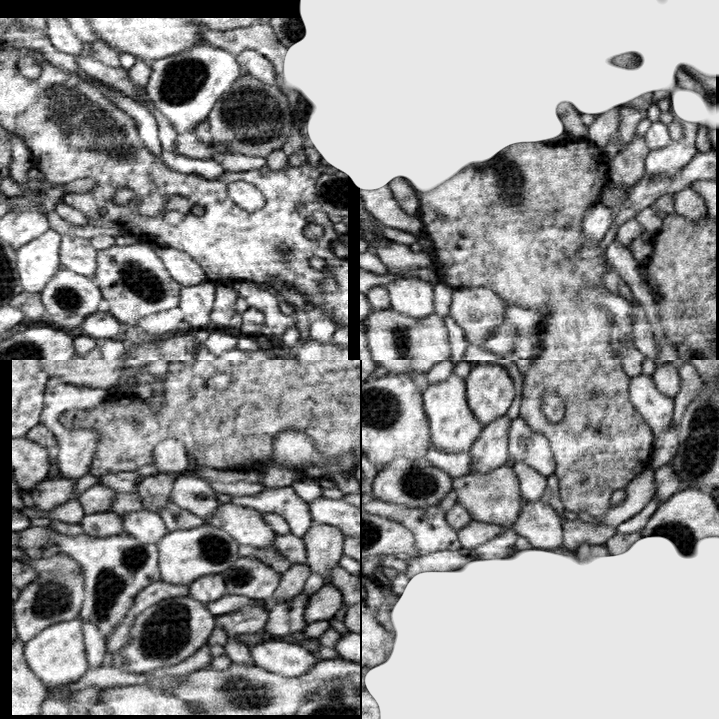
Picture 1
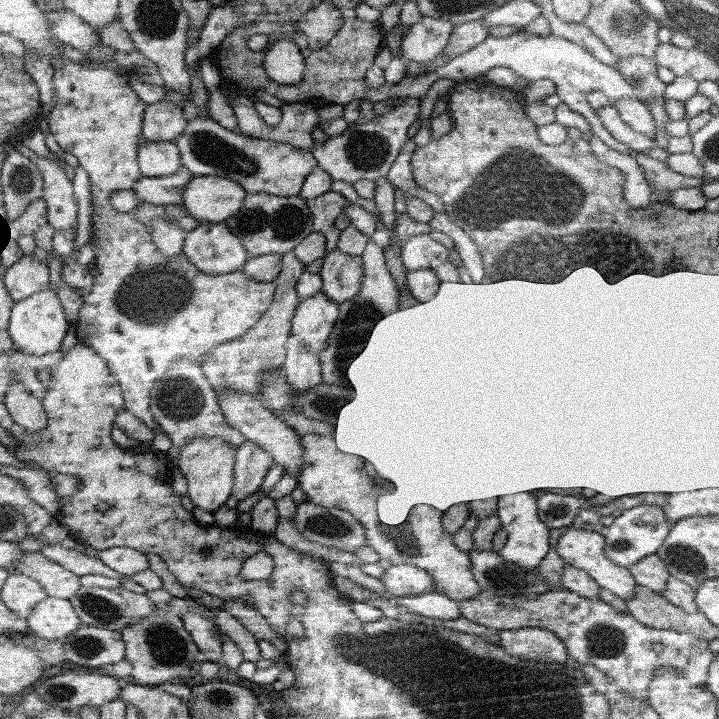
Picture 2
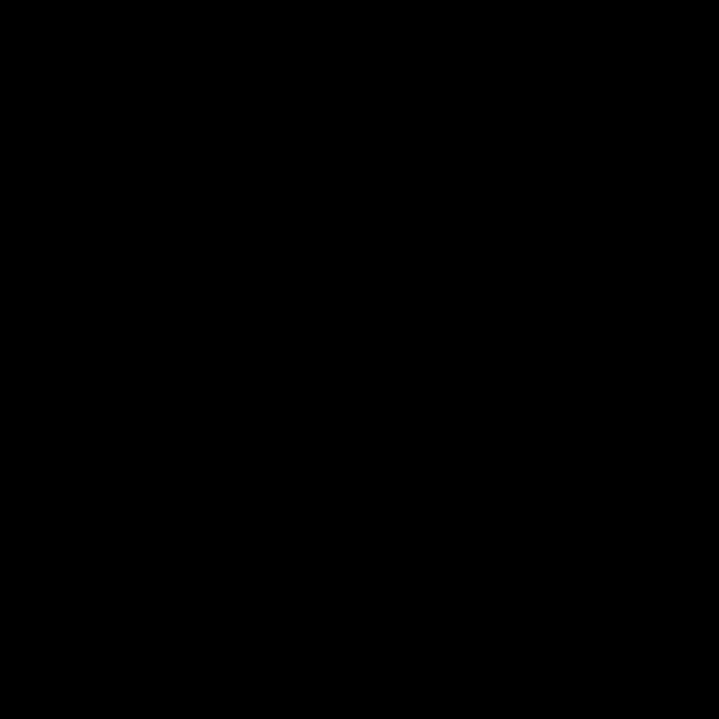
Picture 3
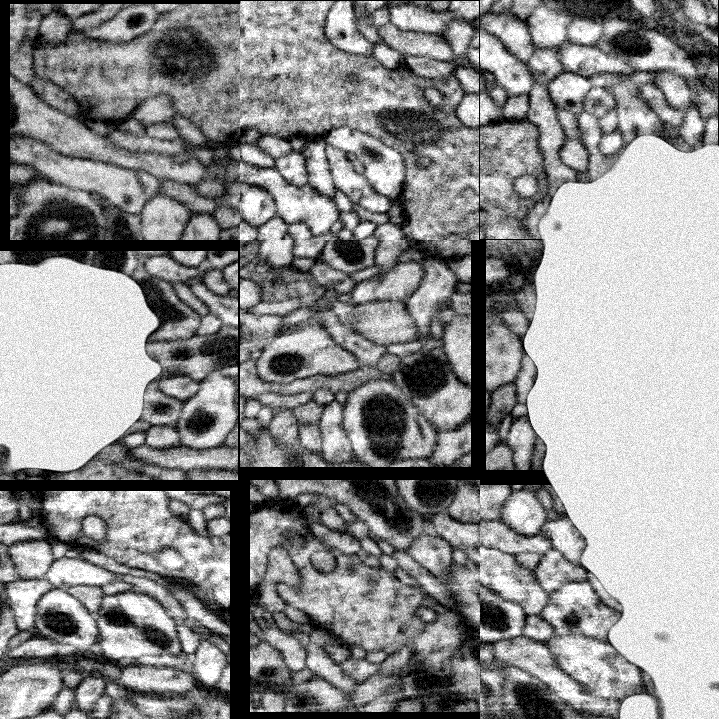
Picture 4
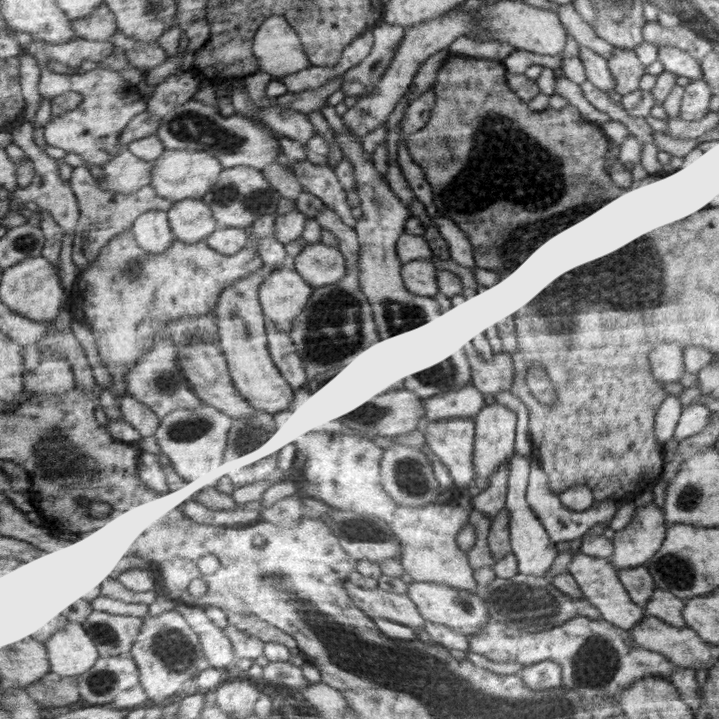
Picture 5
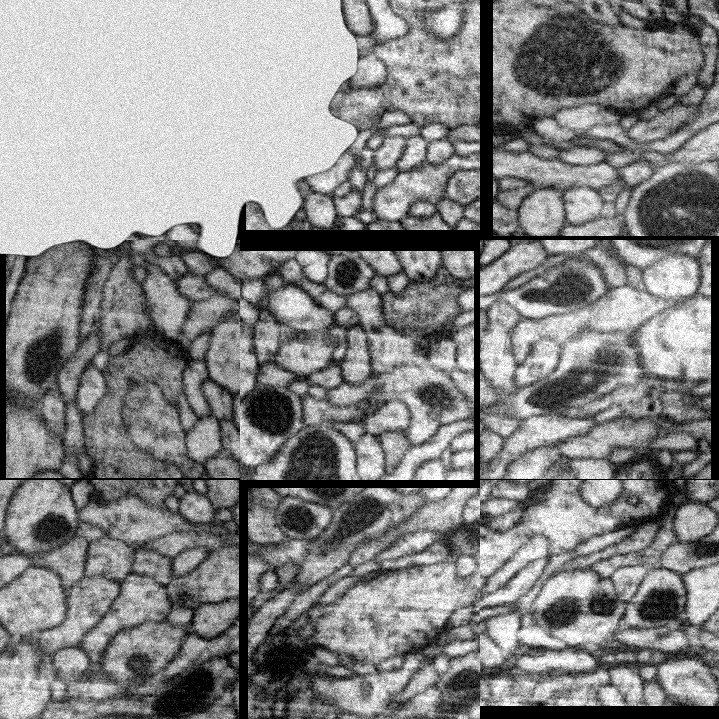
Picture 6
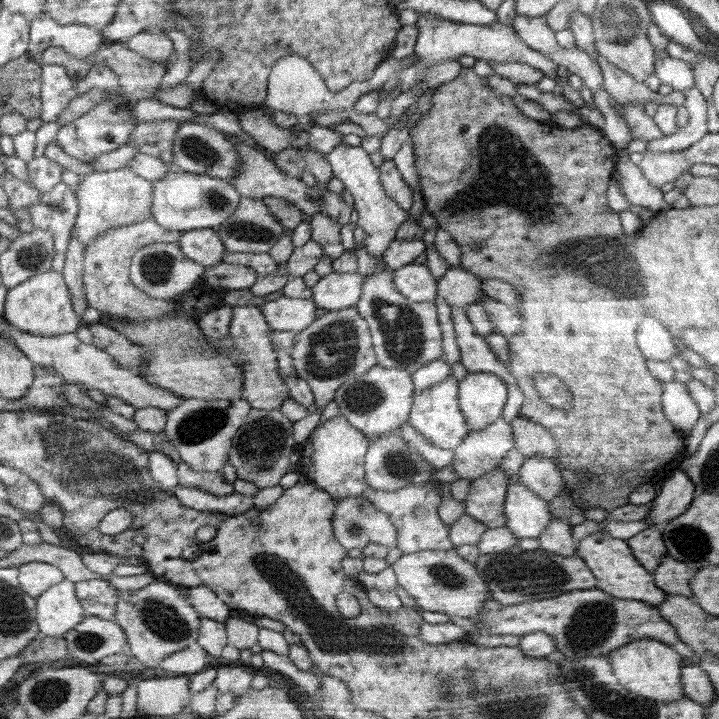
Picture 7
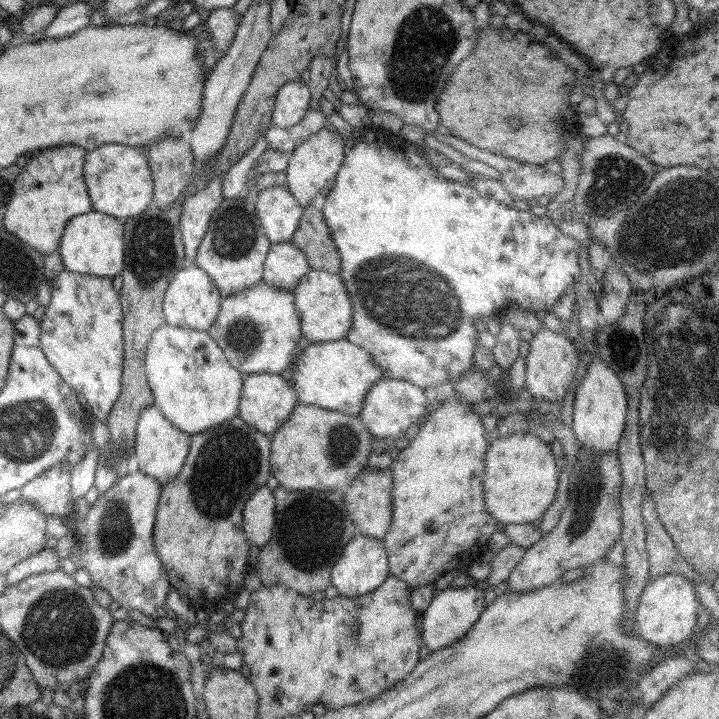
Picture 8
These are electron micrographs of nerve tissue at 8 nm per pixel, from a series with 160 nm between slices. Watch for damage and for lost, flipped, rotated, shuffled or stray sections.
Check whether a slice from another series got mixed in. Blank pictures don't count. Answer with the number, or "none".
8

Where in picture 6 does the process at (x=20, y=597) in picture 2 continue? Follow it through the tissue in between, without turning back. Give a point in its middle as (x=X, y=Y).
(x=694, y=519)

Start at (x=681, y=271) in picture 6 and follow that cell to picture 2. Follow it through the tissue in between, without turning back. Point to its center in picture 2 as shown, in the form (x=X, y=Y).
(x=37, y=325)

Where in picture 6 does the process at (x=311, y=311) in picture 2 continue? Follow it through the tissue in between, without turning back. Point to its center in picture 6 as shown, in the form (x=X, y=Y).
(x=489, y=279)

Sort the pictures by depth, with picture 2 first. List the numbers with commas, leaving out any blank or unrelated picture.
2, 5, 7, 1, 4, 6

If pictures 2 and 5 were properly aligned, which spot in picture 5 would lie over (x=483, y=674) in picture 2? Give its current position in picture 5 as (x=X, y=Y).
(x=492, y=704)

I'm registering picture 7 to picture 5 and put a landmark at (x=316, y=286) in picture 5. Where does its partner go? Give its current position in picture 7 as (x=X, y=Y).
(x=326, y=306)

